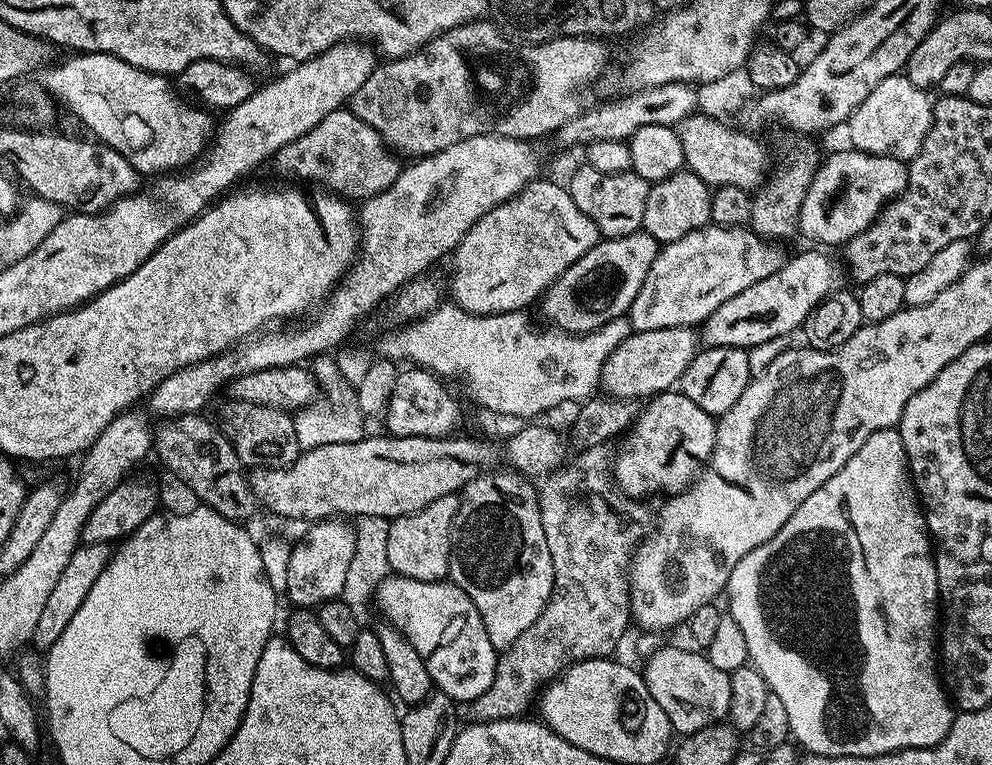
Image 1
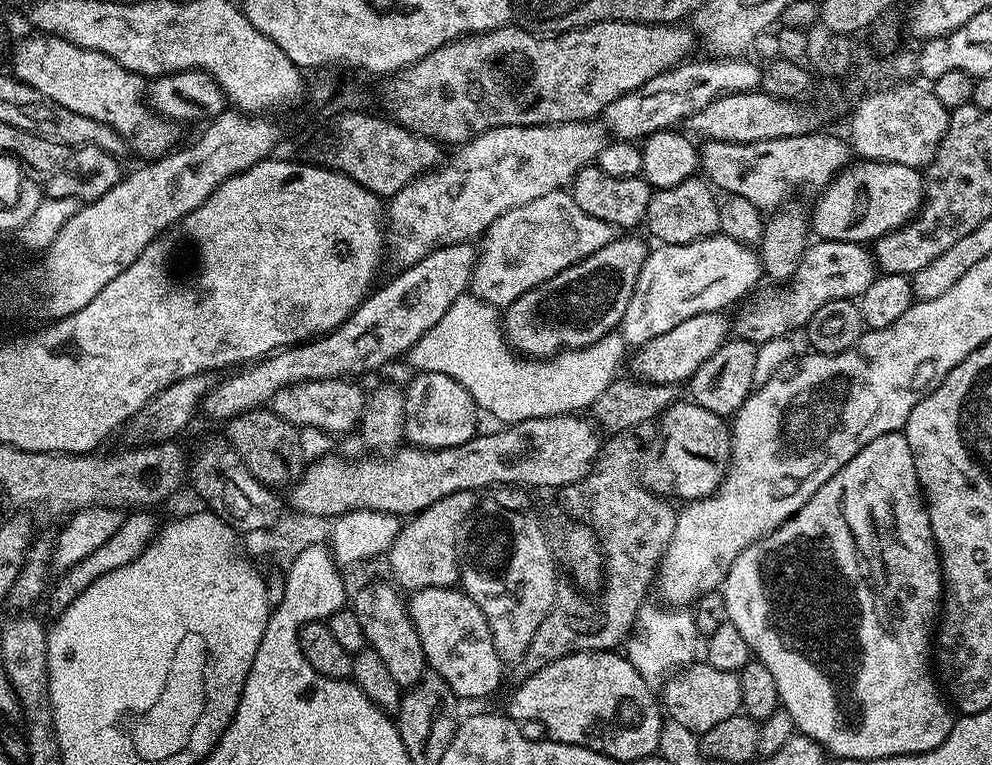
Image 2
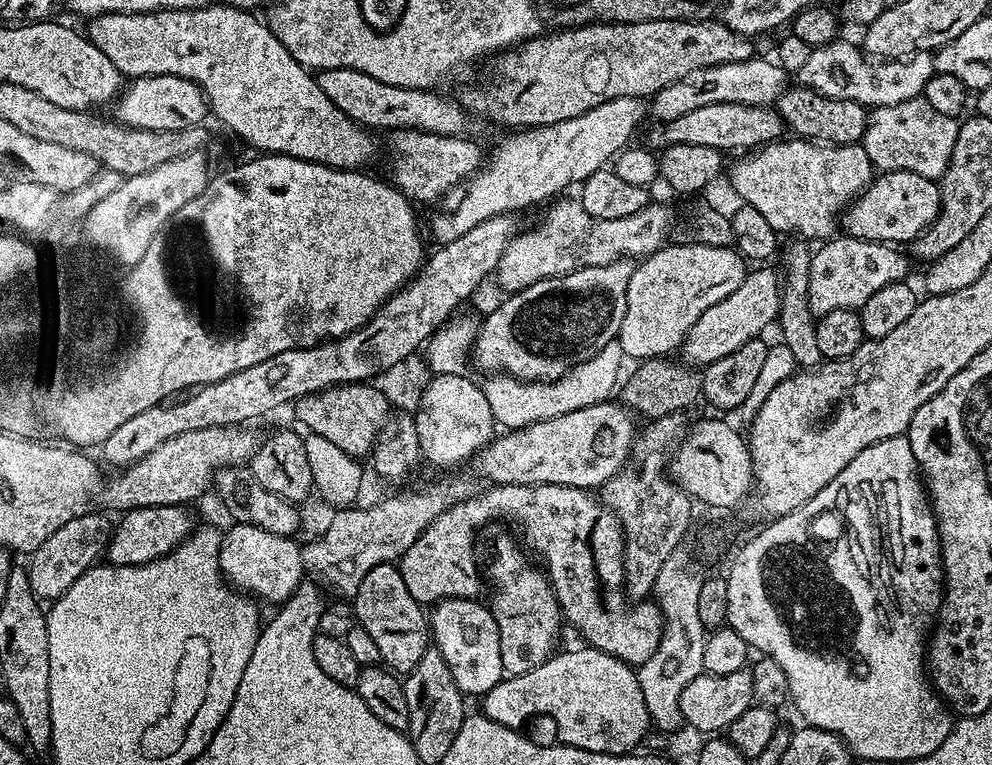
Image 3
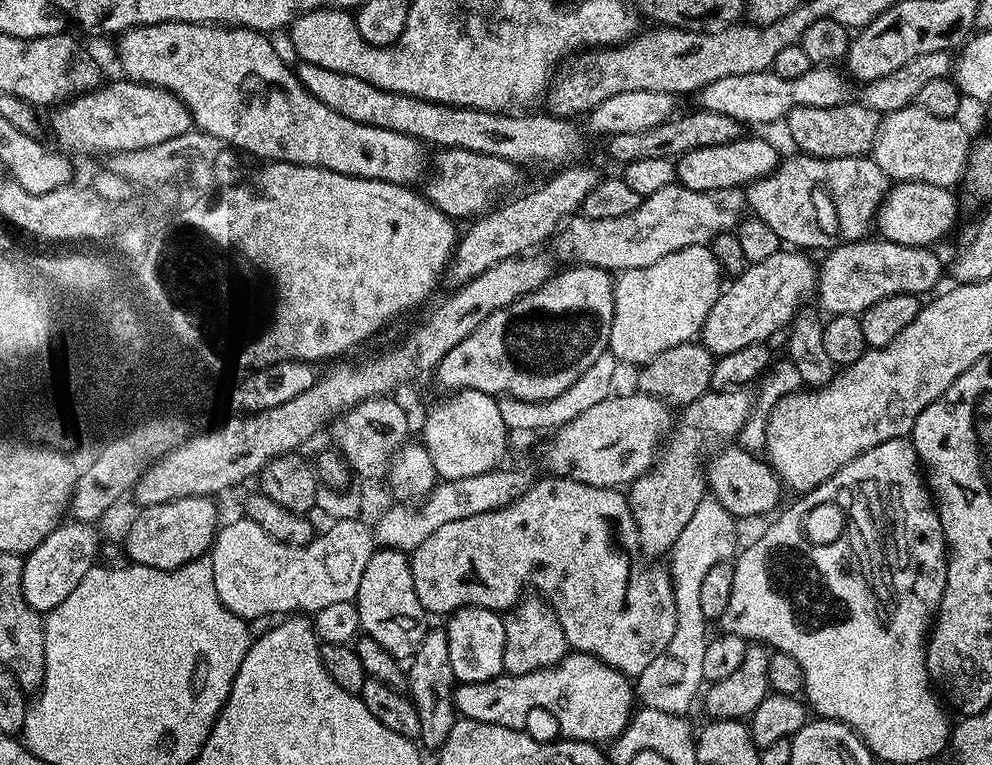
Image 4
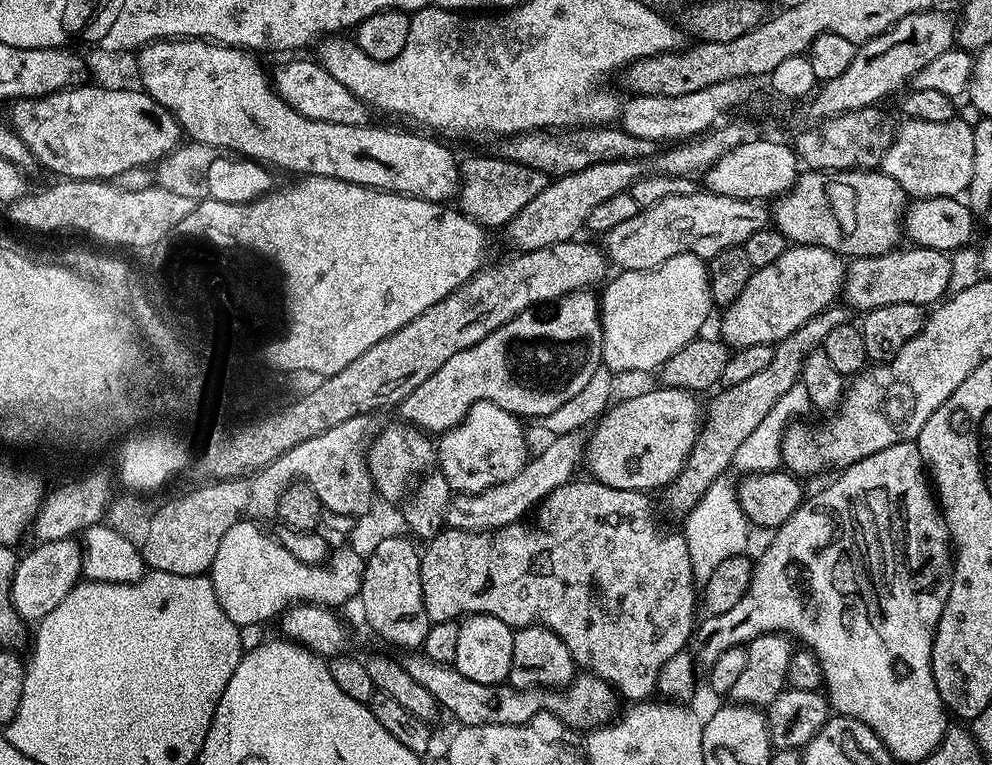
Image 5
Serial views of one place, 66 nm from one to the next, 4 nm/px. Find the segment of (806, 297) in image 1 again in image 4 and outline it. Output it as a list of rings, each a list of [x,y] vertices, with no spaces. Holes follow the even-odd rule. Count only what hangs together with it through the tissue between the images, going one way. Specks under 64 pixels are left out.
[[[865,238],[855,240],[849,244],[843,244],[831,249],[824,261],[818,264],[818,279],[816,281],[815,295],[820,296],[819,307],[825,313],[832,316],[850,314],[855,316],[865,312],[874,302],[882,302],[882,298],[890,298],[894,294],[910,294],[923,297],[924,292],[931,293],[936,283],[940,280],[940,260],[935,256],[931,247],[915,248],[914,246],[902,246],[898,242],[890,242],[883,238]]]

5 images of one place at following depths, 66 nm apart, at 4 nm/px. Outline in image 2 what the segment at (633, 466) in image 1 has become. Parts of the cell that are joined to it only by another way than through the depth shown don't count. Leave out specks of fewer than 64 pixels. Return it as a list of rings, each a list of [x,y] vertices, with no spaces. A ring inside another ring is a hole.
[[[677,402],[664,411],[663,416],[659,417],[658,439],[655,444],[656,449],[652,453],[650,453],[651,451],[647,453],[648,461],[646,461],[646,456],[642,464],[644,487],[665,498],[677,496],[680,502],[705,500],[707,496],[713,496],[718,491],[732,459],[732,434],[725,417],[710,414],[710,410],[691,402],[685,402],[685,404]]]

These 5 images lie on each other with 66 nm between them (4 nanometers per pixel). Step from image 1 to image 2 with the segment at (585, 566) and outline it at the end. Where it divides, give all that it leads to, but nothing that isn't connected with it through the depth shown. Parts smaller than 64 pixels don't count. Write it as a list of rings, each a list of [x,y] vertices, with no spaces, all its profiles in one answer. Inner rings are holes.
[[[649,422],[635,430],[609,435],[603,441],[594,470],[578,482],[559,489],[558,496],[572,515],[571,519],[595,532],[603,555],[612,559],[613,568],[609,576],[607,573],[603,577],[604,609],[597,616],[571,616],[568,612],[554,610],[546,622],[542,622],[523,658],[529,669],[545,668],[550,662],[575,652],[619,649],[633,631],[635,616],[649,599],[648,587],[651,584],[653,587],[660,559],[670,538],[674,538],[676,525],[677,509],[671,508],[665,497],[651,492],[638,479],[638,461],[645,451],[644,443],[651,441],[657,432],[657,425]]]

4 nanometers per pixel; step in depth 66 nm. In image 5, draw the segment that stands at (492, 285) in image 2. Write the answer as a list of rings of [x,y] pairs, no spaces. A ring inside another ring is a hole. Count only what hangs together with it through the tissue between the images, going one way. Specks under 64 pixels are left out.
[[[707,190],[674,194],[634,214],[634,218],[614,226],[614,230],[603,233],[602,251],[620,270],[645,272],[657,268],[666,262],[666,258],[674,258],[674,254],[687,252],[708,262],[722,250],[743,246],[750,234],[769,227],[770,212],[764,208],[767,207],[754,200],[726,198]]]

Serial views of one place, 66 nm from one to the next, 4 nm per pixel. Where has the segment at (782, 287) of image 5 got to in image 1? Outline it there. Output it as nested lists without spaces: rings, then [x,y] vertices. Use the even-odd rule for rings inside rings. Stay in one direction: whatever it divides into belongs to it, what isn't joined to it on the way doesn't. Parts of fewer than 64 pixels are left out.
[[[663,328],[662,330],[646,330],[645,332],[633,331],[632,335],[626,338],[624,342],[608,358],[605,365],[602,366],[599,387],[607,395],[617,396],[623,400],[633,402],[643,398],[657,396],[660,392],[669,391],[673,386],[679,385],[682,374],[686,366],[695,358],[698,351],[698,336],[692,328]]]

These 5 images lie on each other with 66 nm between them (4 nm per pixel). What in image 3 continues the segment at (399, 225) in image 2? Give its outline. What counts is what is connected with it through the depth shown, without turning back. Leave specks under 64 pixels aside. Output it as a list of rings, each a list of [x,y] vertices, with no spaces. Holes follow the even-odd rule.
[[[623,96],[578,118],[566,118],[566,122],[541,124],[539,128],[513,131],[487,157],[480,171],[468,177],[463,185],[460,205],[449,212],[440,212],[432,220],[432,232],[440,244],[462,238],[478,222],[486,222],[495,216],[520,214],[523,208],[543,205],[559,197],[563,188],[579,186],[590,174],[605,167],[629,143],[640,119],[646,116],[646,104],[641,97]],[[628,140],[628,141],[627,141]],[[560,192],[560,193],[559,193]],[[552,196],[552,197],[551,197]],[[544,200],[544,201],[543,201]]]

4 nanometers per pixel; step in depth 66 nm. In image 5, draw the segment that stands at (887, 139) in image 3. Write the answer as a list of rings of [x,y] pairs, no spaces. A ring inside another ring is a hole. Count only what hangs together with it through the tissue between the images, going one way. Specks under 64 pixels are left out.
[[[959,118],[946,122],[905,119],[903,123],[895,129],[882,171],[894,178],[904,193],[917,200],[959,197],[967,193],[974,167],[973,127]]]

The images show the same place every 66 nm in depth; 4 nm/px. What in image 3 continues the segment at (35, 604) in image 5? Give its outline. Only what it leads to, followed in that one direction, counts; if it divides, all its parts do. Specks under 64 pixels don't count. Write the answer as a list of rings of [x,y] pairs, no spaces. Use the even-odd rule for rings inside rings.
[[[93,510],[87,512],[82,518],[74,518],[74,522],[66,522],[62,530],[50,534],[46,542],[31,557],[32,568],[27,569],[28,581],[32,587],[32,593],[41,601],[55,602],[74,586],[74,582],[86,569],[93,567],[96,560],[105,555],[108,542],[112,539],[114,531],[113,521],[108,521],[107,515]],[[48,600],[48,601],[47,601]]]

